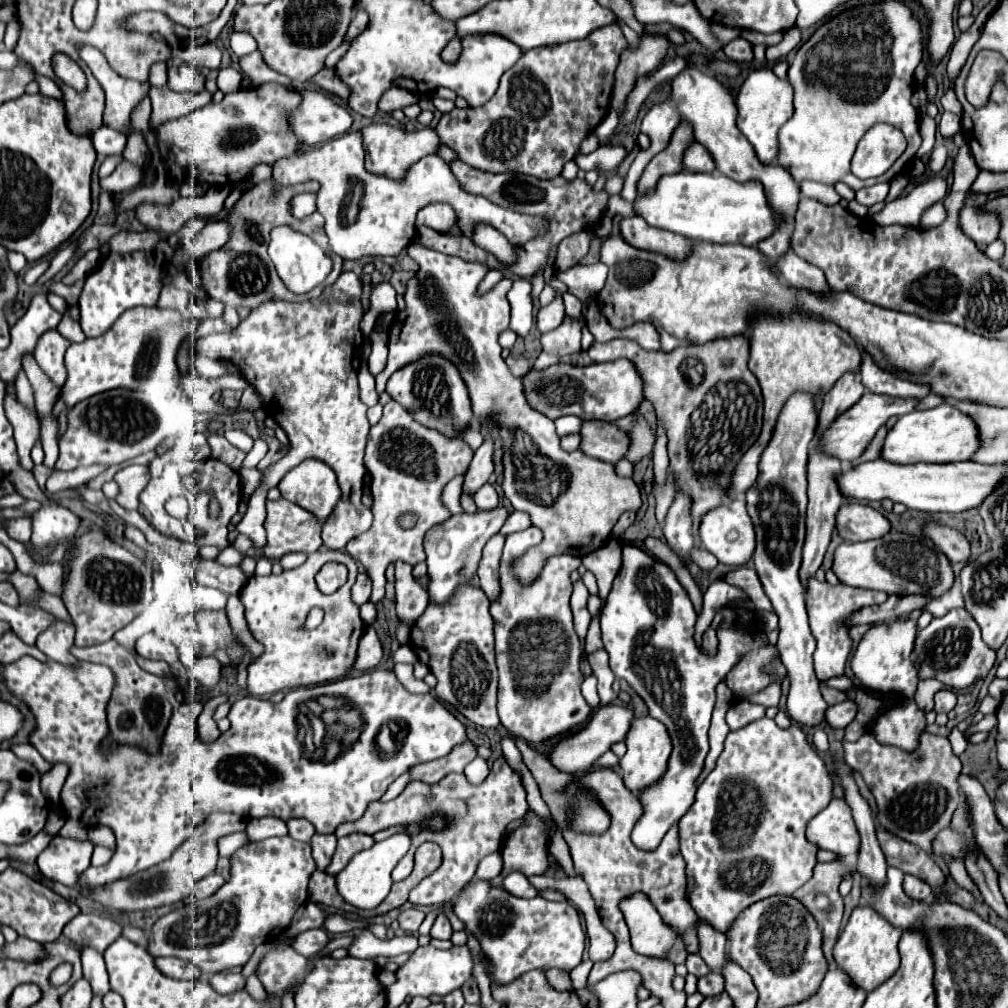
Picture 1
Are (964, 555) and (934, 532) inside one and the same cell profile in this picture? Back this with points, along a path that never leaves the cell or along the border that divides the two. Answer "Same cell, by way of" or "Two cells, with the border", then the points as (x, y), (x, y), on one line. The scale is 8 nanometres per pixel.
Same cell, by way of (957, 554)

